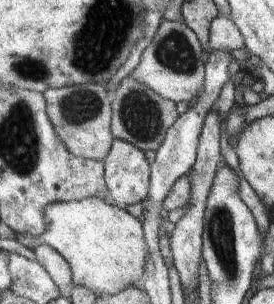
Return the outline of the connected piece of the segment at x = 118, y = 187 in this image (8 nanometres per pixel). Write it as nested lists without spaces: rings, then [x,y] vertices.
[[[114,139],[102,164],[106,187],[118,207],[145,203],[151,169],[142,150],[124,140]]]

